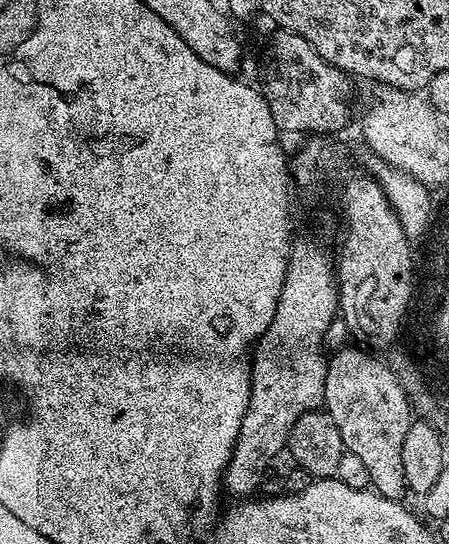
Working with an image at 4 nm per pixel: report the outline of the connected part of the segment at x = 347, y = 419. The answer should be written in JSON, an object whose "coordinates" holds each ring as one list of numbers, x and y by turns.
{"coordinates":[[358,349,339,350,330,355,323,406,337,424,337,432,341,432,344,450,364,462,374,493,383,500,399,500,408,493,401,468,401,444,405,444,405,432,409,432,413,421,411,402,395,370,374,353]]}

